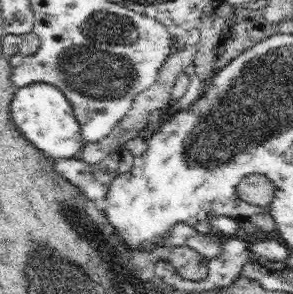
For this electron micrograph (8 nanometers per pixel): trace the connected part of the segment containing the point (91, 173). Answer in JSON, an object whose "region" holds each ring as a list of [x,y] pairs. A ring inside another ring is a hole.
{"region":[[[124,146],[96,164],[63,158],[63,161],[54,161],[54,168],[59,175],[76,185],[89,199],[97,201],[106,197],[111,181],[120,173],[129,171],[135,159],[136,157]]]}

